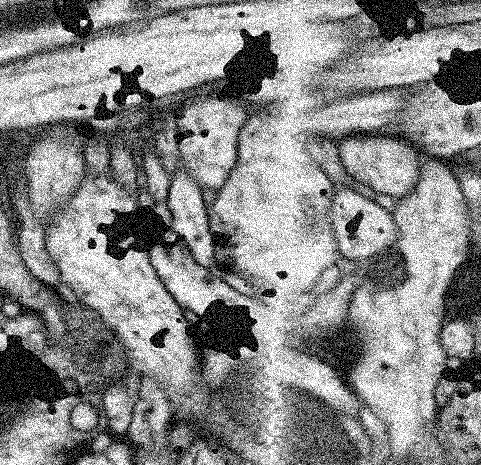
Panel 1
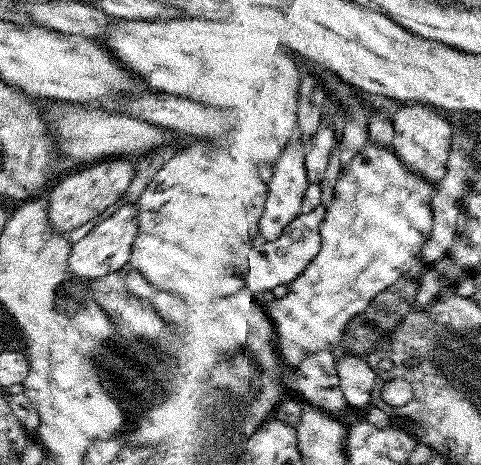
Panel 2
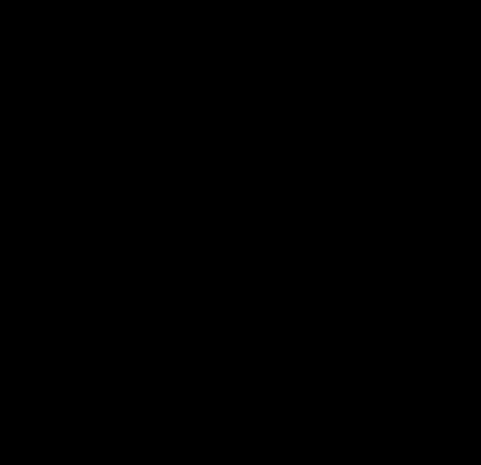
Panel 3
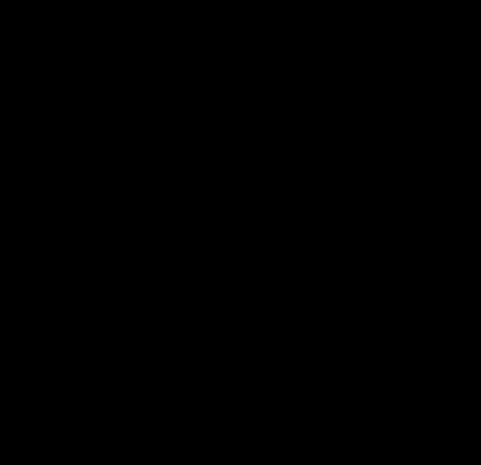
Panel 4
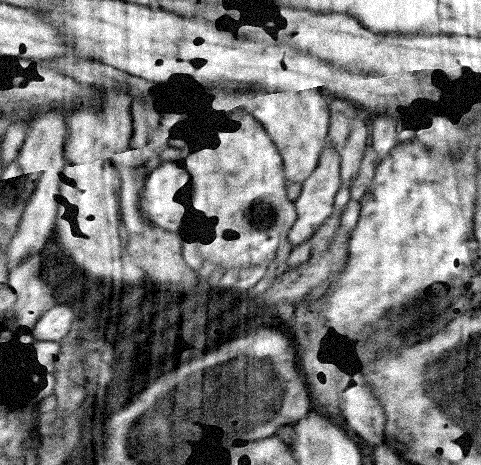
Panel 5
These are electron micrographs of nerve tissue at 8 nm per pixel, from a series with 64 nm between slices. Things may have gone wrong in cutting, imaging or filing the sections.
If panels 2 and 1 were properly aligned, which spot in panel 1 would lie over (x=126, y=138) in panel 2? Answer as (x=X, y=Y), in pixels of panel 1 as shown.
(x=348, y=118)

